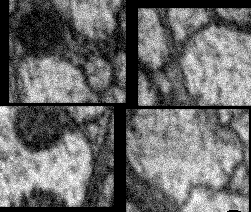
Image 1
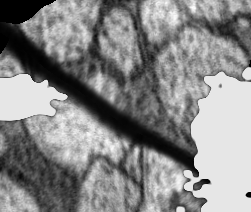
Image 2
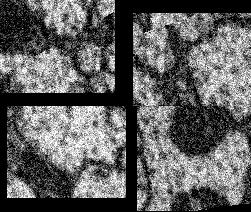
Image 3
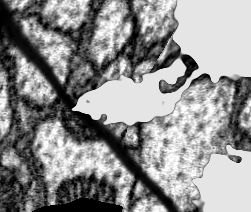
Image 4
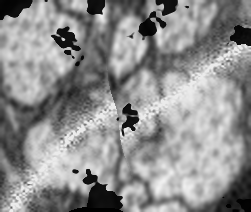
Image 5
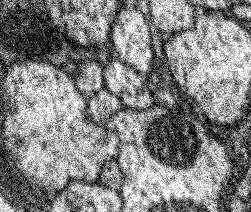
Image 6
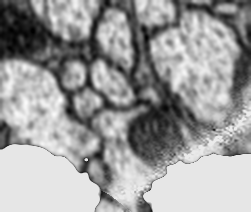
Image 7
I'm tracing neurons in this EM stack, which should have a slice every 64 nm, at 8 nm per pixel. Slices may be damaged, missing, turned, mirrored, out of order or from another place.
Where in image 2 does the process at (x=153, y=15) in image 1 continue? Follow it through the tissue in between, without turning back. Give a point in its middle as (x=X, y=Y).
(x=117, y=40)

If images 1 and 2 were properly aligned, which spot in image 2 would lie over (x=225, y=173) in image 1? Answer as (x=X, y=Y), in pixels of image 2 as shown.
(x=124, y=149)

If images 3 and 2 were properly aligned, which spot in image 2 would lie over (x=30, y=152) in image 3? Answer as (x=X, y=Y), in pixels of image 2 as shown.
(x=35, y=150)

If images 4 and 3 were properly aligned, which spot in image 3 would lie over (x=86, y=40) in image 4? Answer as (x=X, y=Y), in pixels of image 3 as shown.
(x=173, y=51)

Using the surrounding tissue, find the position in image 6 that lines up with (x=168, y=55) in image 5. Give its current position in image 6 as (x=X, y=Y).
(x=93, y=47)

